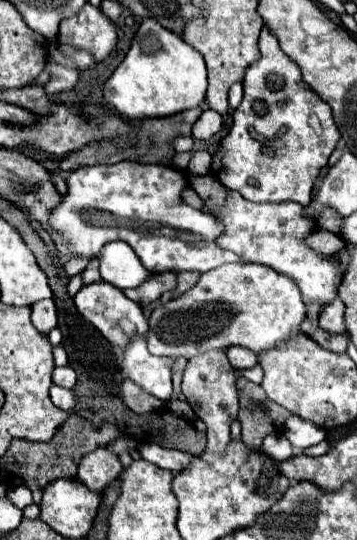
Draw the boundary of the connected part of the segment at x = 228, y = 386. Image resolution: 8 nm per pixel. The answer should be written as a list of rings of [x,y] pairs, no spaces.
[[[210,350],[200,356],[188,360],[182,380],[182,394],[186,396],[188,404],[194,408],[196,416],[204,420],[208,426],[208,444],[206,450],[214,454],[226,452],[226,444],[230,444],[230,424],[236,420],[238,414],[238,394],[236,394],[236,372],[230,366],[224,350]]]

